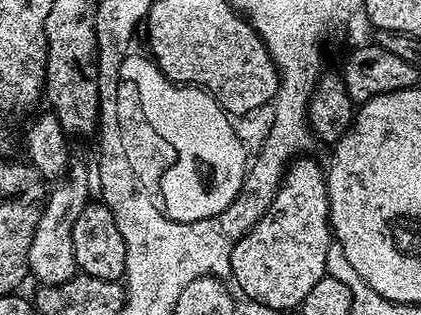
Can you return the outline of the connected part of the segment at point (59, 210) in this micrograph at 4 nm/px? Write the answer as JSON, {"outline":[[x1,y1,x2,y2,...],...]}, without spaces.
{"outline":[[76,162,68,167,66,177,60,179,55,187,48,191,47,199,43,202,43,213,33,228,33,242,29,242,27,255,30,275,36,276,40,285,61,284,77,272,73,254,73,222,77,222,77,214,85,210,91,188,93,192,92,181,91,184,87,181,86,166]]}

